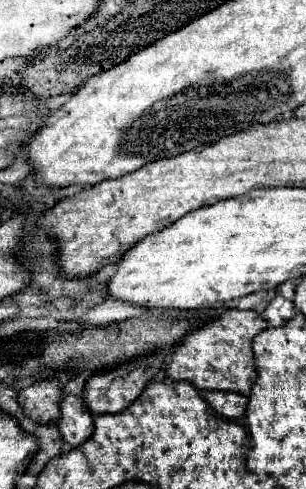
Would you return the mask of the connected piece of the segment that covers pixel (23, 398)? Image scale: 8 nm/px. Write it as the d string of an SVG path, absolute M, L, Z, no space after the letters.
M47 378L45 382L37 382L19 392L19 404L23 406L25 414L41 424L55 422L61 412L59 404L63 400L63 388L57 378Z

